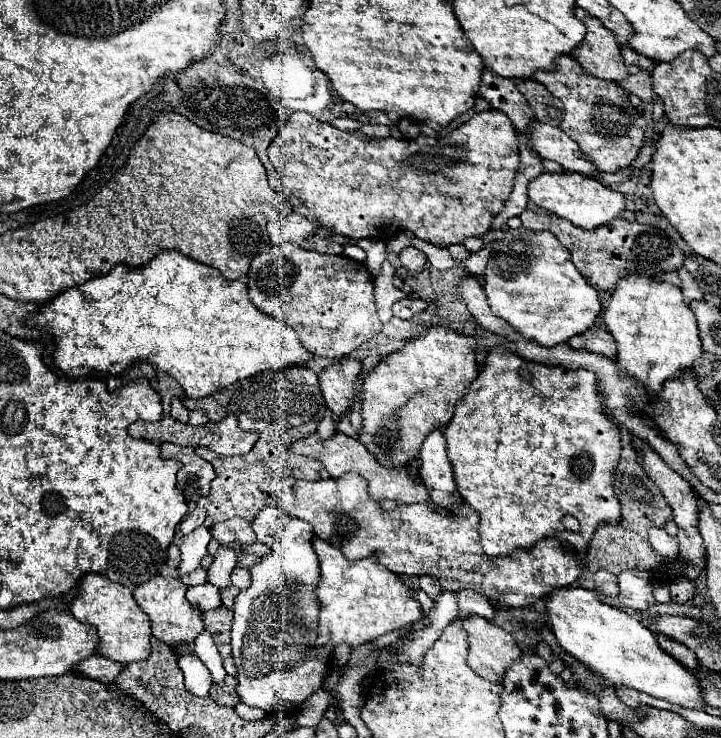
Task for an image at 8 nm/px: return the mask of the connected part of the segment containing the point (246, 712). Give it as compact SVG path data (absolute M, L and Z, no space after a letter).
M239 702L234 709L241 718L247 721L260 720L265 716L263 710L249 707L242 702Z

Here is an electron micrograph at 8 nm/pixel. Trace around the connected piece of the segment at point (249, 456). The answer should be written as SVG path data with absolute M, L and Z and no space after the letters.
M289 368L285 372L265 372L241 380L225 392L217 392L209 398L197 400L184 397L183 404L189 411L205 410L211 422L223 420L227 414L235 414L243 430L253 430L259 434L257 444L245 456L221 456L209 448L195 448L195 452L209 460L215 468L215 480L211 482L209 496L203 496L197 504L207 510L205 526L211 528L217 522L241 516L247 522L253 522L257 512L269 506L269 482L285 476L299 480L313 481L320 479L319 472L323 465L307 456L297 455L289 450L289 444L311 436L319 426L319 408L327 408L321 396L319 378L309 368Z

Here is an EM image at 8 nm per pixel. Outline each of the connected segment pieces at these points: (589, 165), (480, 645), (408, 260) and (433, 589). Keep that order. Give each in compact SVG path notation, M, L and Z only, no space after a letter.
M531 122L529 124L529 136L533 142L533 150L541 154L541 158L549 158L559 162L565 170L577 172L583 176L597 176L597 166L581 152L577 142L573 142L561 128L555 128L551 124Z
M481 616L461 620L469 636L469 668L491 682L501 682L505 670L521 658L521 650L513 636Z
M413 246L403 248L403 250L399 252L399 260L401 260L401 264L403 264L407 270L411 270L411 272L421 272L421 270L427 266L425 254L423 254L421 250L413 248Z
M421 576L421 580L419 580L421 584L421 590L429 596L429 598L437 598L437 594L441 594L441 586L435 582L435 578L431 578L431 576Z

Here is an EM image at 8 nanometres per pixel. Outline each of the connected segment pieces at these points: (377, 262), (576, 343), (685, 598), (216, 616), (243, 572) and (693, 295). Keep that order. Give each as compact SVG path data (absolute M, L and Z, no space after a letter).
M360 239L357 240L357 246L363 248L367 254L367 260L365 260L365 266L371 270L373 276L377 276L381 272L381 264L383 260L387 258L387 248L385 244L380 240L369 240L369 239Z
M597 326L589 328L581 336L573 336L567 344L573 346L573 348L583 348L583 350L589 350L589 352L605 354L607 358L615 358L617 356L617 346L613 342L613 336L609 332L597 328Z
M681 576L673 578L673 582L671 582L671 600L673 600L673 602L685 604L685 602L689 602L695 594L697 594L695 582L691 582L691 580L687 580L687 578L681 578Z
M219 606L219 608L215 608L215 610L203 612L205 630L211 634L211 638L213 638L215 644L219 646L219 652L221 652L221 658L223 658L223 668L227 670L227 674L235 676L235 674L237 674L237 668L235 668L235 664L233 664L231 640L229 640L231 620L233 620L233 612L227 610L225 606Z
M235 568L233 574L231 574L231 582L233 582L233 586L237 586L239 590L245 590L245 588L249 586L249 582L251 582L249 570L247 570L247 568Z
M681 268L681 270L677 270L679 272L679 278L681 278L681 290L683 290L683 296L687 298L687 300L703 300L703 294L701 294L701 290L699 290L699 286L697 286L697 282L693 280L693 276L685 270L685 268Z

